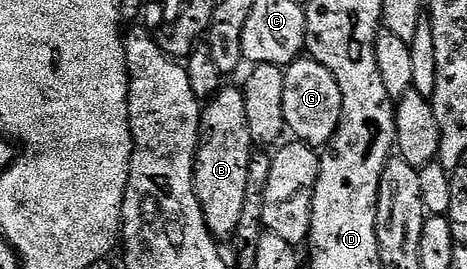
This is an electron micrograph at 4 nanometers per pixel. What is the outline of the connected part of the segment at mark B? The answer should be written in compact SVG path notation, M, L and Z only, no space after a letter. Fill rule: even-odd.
M225 85L215 98L202 110L202 137L200 149L196 152L196 195L213 238L223 240L237 233L242 220L243 206L246 204L247 176L254 153L252 133L248 127L246 100L243 89Z

